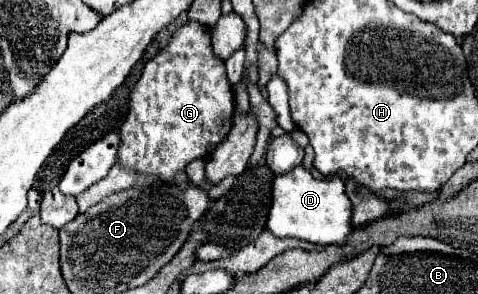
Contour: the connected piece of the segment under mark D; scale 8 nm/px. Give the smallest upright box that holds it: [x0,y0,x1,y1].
[268,165,352,245]

